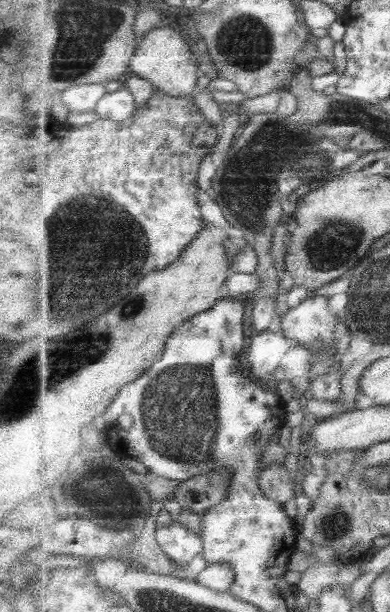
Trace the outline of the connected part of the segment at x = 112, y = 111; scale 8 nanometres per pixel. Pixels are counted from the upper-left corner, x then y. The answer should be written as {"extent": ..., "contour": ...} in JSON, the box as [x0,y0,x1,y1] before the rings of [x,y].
{"extent":[98,85,138,121],"contour":[[[124,85],[114,93],[108,92],[98,103],[98,113],[102,119],[124,121],[138,111],[138,102],[132,90]]]}

